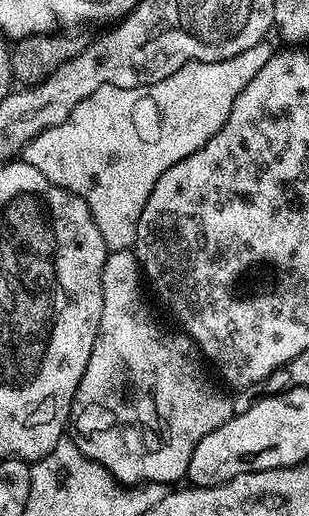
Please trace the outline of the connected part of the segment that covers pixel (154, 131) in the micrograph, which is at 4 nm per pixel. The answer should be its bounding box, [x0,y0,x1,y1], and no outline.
[23,40,274,251]

